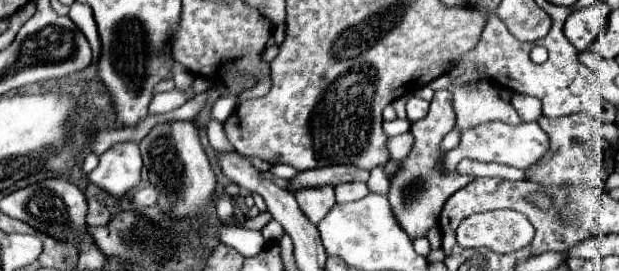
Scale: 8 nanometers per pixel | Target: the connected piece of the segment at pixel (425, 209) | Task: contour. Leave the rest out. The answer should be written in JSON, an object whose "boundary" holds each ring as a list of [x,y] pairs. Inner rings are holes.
{"boundary":[[[448,90],[434,92],[428,116],[414,122],[410,128],[410,132],[414,136],[414,146],[412,146],[410,154],[398,162],[398,170],[390,178],[388,202],[392,206],[392,212],[396,216],[400,228],[410,236],[410,240],[426,236],[426,232],[432,226],[436,226],[446,200],[456,190],[464,188],[468,182],[474,180],[474,176],[442,170],[442,154],[444,152],[440,148],[440,142],[452,130],[454,120],[456,120],[456,116],[452,110],[452,92],[448,92]]]}

